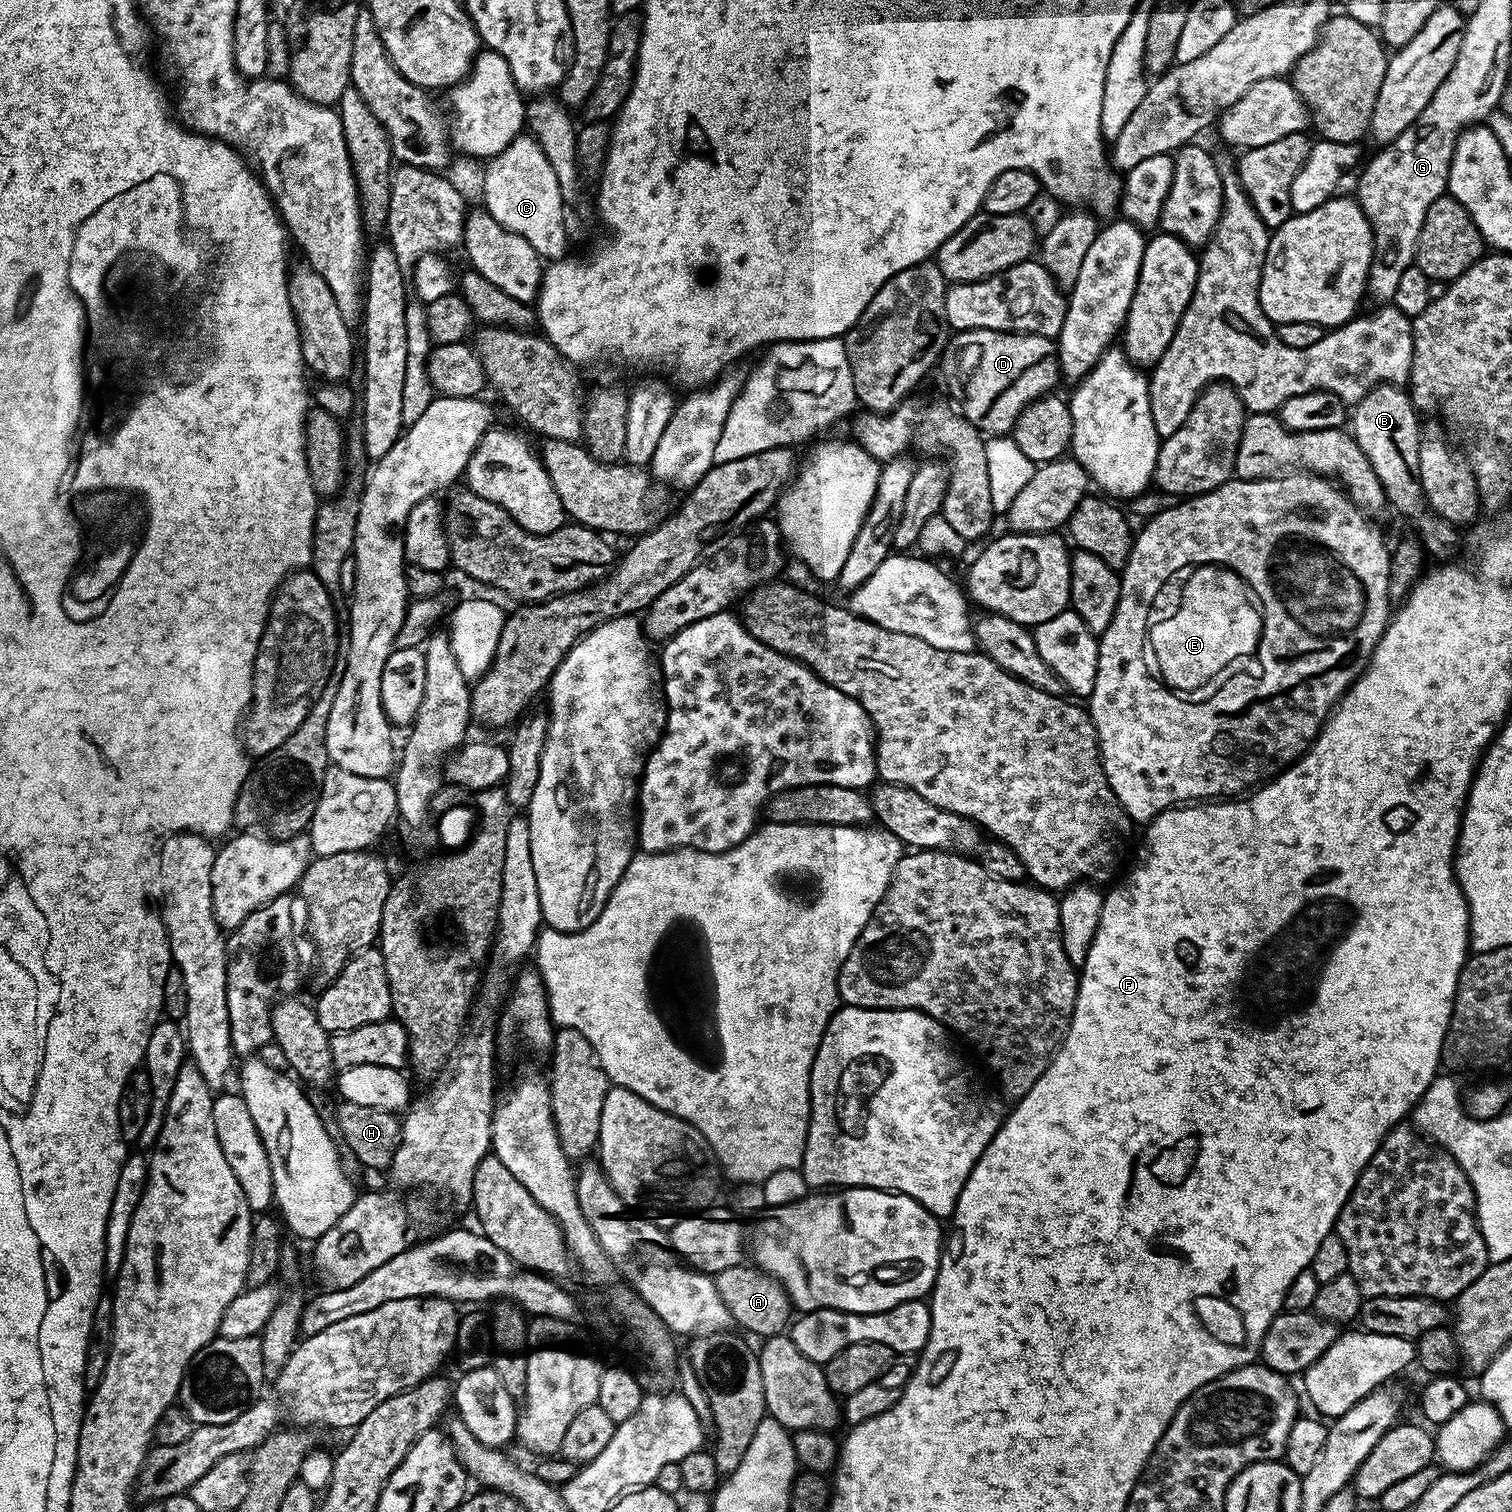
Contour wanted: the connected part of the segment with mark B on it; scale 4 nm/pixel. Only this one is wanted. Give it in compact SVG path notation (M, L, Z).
M1383 383L1370 389L1351 409L1350 431L1362 454L1366 454L1366 462L1370 462L1374 474L1378 474L1391 511L1405 516L1416 527L1415 535L1425 553L1430 552L1438 562L1446 562L1455 557L1453 551L1460 540L1459 529L1432 511L1424 497L1418 474L1418 450L1422 439L1420 420L1421 413L1412 404L1411 395L1403 387Z

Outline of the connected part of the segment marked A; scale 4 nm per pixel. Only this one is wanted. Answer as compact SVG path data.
M741 1262L715 1273L714 1279L718 1298L722 1298L726 1310L730 1310L733 1325L737 1329L745 1328L740 1330L745 1333L753 1332L754 1335L760 1336L759 1338L767 1338L779 1336L789 1327L794 1316L792 1301L788 1299L784 1287L761 1268Z

